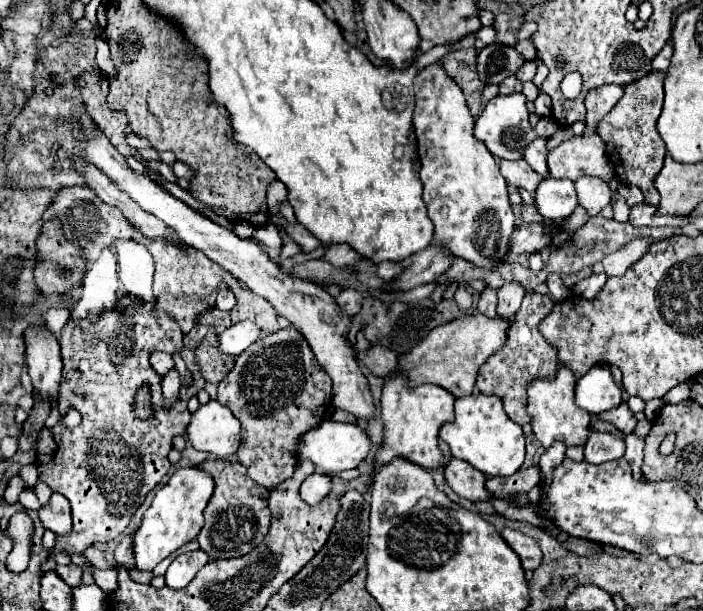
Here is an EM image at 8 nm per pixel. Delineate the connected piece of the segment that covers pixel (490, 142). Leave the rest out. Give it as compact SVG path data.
M514 93L514 95L498 95L486 103L480 119L476 121L474 137L478 141L482 141L494 157L516 161L516 159L522 159L524 149L530 141L534 141L536 137L549 138L556 129L558 129L556 121L547 117L543 118L543 123L536 125L536 129L530 129L528 111L526 111L526 97L522 93Z

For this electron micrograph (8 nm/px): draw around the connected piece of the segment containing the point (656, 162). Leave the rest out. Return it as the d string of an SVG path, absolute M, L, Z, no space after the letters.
M648 73L646 77L630 83L624 87L624 97L616 107L598 123L598 135L606 141L610 161L614 165L614 173L620 183L626 185L636 185L644 201L658 205L660 193L654 187L654 177L662 169L666 147L662 137L656 131L656 121L662 111L662 99L664 99L664 89L662 89L664 73Z

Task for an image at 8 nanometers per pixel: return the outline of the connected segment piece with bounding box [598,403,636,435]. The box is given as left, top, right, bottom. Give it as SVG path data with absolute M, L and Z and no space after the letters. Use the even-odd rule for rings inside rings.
M622 403L620 407L616 407L616 409L612 409L612 411L600 413L598 419L612 423L612 425L614 425L618 431L622 431L624 435L632 433L634 427L636 427L636 417L630 413L630 409L628 409L626 403Z

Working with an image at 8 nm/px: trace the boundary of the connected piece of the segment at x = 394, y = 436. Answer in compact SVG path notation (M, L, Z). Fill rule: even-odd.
M394 375L382 389L380 417L384 423L384 437L382 447L374 457L376 467L372 469L372 473L376 473L382 465L388 465L396 457L402 457L428 471L446 467L444 455L438 447L438 431L444 423L454 421L454 397L448 395L448 391L436 385L420 385L416 389L410 389L402 375Z

